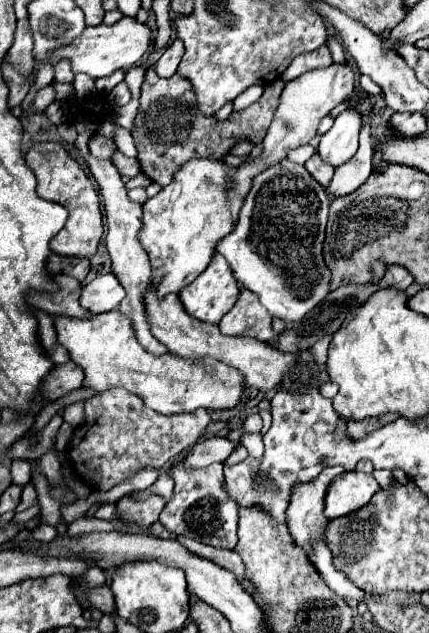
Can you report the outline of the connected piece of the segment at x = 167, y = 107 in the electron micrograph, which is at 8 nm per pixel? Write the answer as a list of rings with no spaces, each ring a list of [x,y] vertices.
[[[150,66],[146,70],[146,80],[142,84],[140,94],[140,108],[132,128],[132,136],[138,150],[136,158],[140,162],[142,174],[158,182],[160,186],[168,186],[172,182],[174,172],[194,156],[222,160],[240,140],[260,144],[278,108],[282,88],[284,80],[278,78],[272,84],[266,84],[264,94],[258,102],[240,112],[232,112],[226,120],[216,120],[214,116],[196,116],[196,112],[192,112],[192,100],[196,100],[196,96],[192,96],[192,84],[188,84],[188,80],[184,80],[180,74],[160,78],[154,72],[154,66]]]

